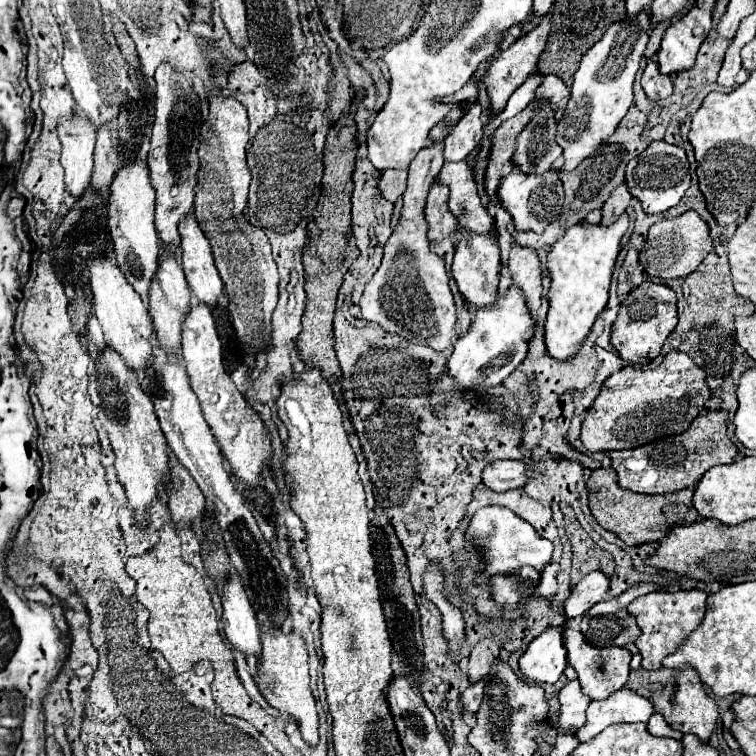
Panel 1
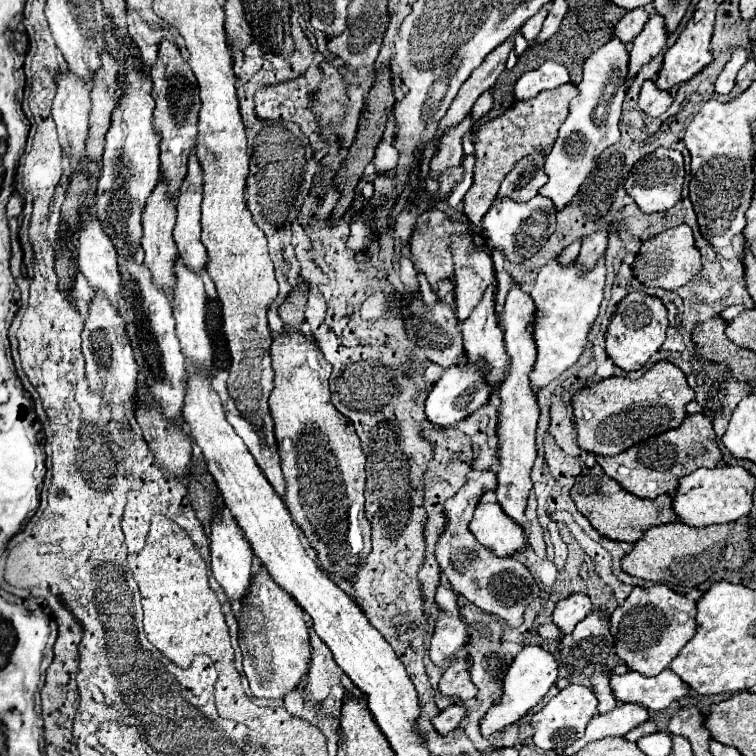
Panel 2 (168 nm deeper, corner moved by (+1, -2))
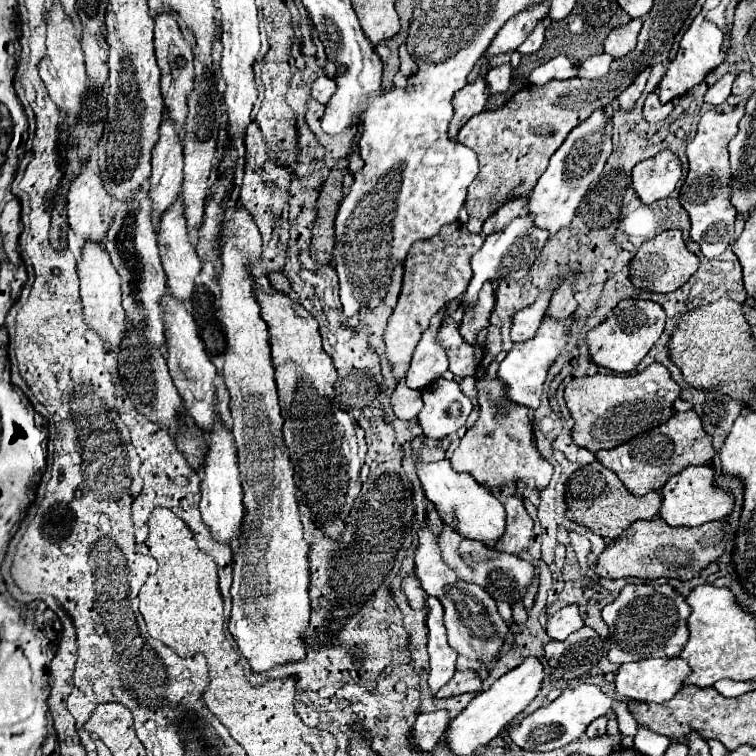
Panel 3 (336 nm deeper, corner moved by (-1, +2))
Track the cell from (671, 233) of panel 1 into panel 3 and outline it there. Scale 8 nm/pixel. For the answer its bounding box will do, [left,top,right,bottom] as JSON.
[630,230,698,294]

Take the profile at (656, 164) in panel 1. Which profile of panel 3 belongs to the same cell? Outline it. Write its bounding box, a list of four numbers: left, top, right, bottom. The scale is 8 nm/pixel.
[632,150,682,204]

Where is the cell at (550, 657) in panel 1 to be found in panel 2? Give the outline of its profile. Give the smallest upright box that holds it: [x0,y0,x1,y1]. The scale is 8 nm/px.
[480,644,560,736]

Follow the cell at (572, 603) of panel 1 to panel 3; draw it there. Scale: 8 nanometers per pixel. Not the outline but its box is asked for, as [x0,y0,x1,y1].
[546,604,584,640]

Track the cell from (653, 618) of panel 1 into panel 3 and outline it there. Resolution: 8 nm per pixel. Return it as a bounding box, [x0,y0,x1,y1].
[602,584,690,664]

